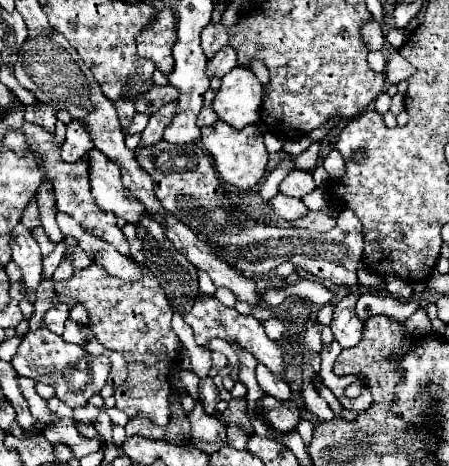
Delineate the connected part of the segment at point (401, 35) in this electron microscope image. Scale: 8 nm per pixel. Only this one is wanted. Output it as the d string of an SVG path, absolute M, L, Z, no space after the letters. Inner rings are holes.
M390 29L388 31L388 35L386 35L386 39L388 39L388 43L392 45L392 47L396 47L396 49L400 49L404 43L406 43L406 31L402 31L402 29Z

